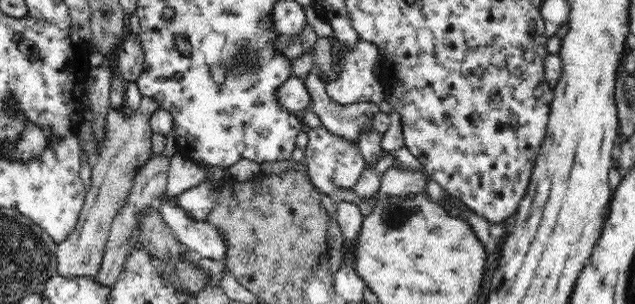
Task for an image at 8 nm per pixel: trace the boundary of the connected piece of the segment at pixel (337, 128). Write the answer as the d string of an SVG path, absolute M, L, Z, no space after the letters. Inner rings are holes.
M311 71L302 79L310 91L308 109L316 113L322 126L332 135L358 146L358 138L362 131L373 128L373 117L380 111L376 103L358 102L342 105L334 102L326 92L326 81L315 71Z

